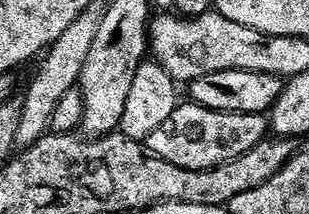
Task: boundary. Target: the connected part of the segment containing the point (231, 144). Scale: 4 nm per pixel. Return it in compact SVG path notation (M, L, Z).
M192 100L179 104L171 116L143 141L146 150L155 156L179 164L188 170L210 170L235 156L251 152L251 148L264 142L271 130L271 122L264 114L236 114L235 112L215 112L211 108L196 106Z

